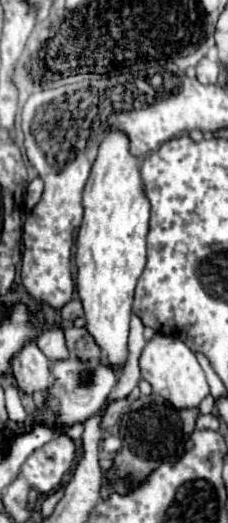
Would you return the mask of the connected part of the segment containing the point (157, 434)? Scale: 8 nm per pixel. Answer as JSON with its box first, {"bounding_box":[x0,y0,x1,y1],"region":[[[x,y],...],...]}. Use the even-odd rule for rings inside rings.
{"bounding_box":[100,394,198,500],"region":[[[158,394],[142,396],[130,404],[130,410],[122,416],[120,424],[120,438],[122,450],[116,454],[112,468],[106,472],[106,482],[100,488],[100,496],[106,500],[110,494],[128,494],[138,488],[162,462],[176,460],[184,452],[184,442],[196,428],[198,410],[176,410],[168,400]],[[154,458],[154,462],[150,460]]]}

